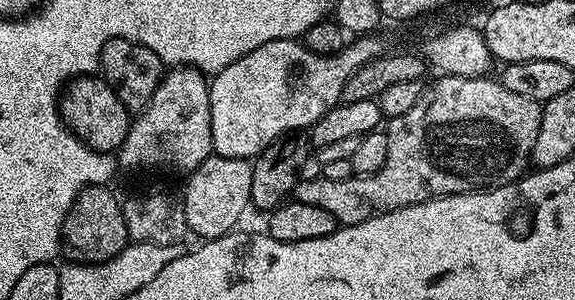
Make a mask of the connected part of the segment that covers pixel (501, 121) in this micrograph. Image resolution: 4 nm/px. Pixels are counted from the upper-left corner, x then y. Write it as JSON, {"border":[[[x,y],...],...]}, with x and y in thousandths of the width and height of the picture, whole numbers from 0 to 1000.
{"border":[[[783,247],[760,263],[753,287],[746,283],[739,297],[727,347],[720,347],[706,387],[692,387],[673,410],[671,547],[664,547],[654,580],[614,587],[603,607],[567,600],[562,587],[530,590],[515,610],[513,670],[562,693],[574,707],[574,720],[581,720],[591,753],[614,753],[659,713],[744,673],[751,660],[774,660],[779,647],[819,647],[857,620],[877,620],[906,590],[920,563],[929,467],[936,467],[936,427],[943,400],[941,343],[887,307],[887,293],[856,253],[805,260]]]}

